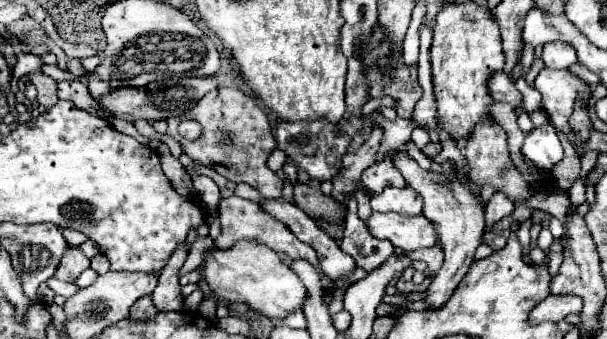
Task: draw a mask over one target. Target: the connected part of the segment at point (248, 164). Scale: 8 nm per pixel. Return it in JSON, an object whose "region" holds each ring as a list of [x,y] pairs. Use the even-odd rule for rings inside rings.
{"region":[[[219,87],[207,93],[191,111],[181,117],[171,117],[167,123],[167,135],[173,137],[183,147],[183,153],[199,165],[215,169],[233,183],[247,183],[267,199],[277,199],[283,195],[283,179],[267,167],[267,159],[277,145],[271,135],[269,119],[253,97],[237,89]],[[183,119],[195,119],[203,125],[203,135],[197,141],[189,141],[177,133],[177,125]]]}

